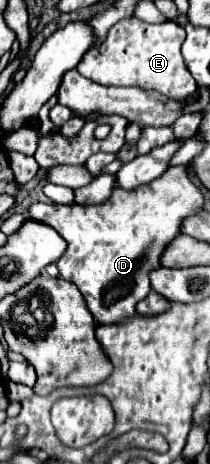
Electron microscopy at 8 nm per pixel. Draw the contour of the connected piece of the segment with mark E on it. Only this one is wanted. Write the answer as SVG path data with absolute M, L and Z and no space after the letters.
M128 17L118 21L110 31L106 41L98 47L88 51L88 55L84 55L84 59L80 61L80 67L76 67L80 71L80 75L88 77L94 83L100 85L132 85L132 87L144 87L144 89L154 89L160 91L172 99L184 99L184 95L188 97L188 79L186 79L186 63L182 59L180 47L184 43L184 29L178 27L174 21L164 21L160 25L152 25L152 23L144 23L136 17Z

